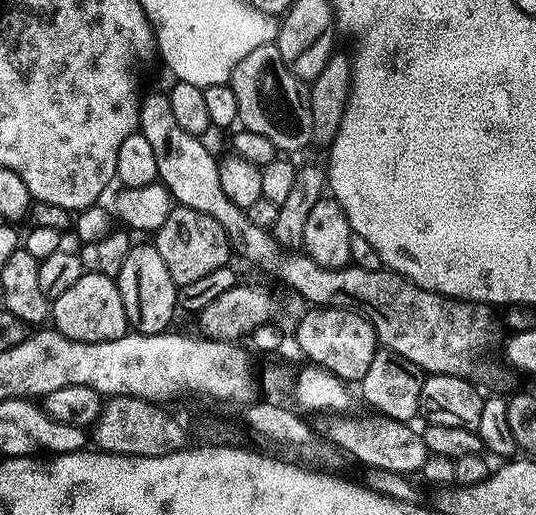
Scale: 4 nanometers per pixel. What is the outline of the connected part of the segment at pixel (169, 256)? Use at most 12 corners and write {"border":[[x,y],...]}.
{"border":[[171,207],[152,243],[179,286],[231,263],[216,218]]}

